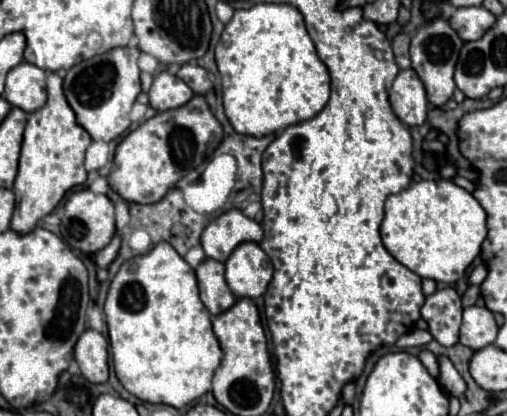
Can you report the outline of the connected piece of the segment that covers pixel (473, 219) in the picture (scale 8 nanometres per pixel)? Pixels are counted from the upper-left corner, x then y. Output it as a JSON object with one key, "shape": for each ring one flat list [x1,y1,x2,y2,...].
{"shape":[[421,180,386,199,380,235,388,253,420,277,456,283,480,255,488,235,486,211,472,193,451,180]]}

